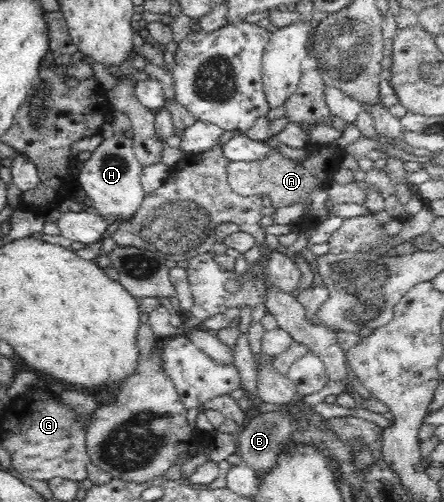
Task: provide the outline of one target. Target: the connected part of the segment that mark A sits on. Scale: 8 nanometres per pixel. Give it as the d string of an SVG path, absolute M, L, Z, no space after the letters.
M309 143L303 147L306 154L299 160L289 160L279 151L279 147L273 147L273 152L265 156L263 160L255 162L230 161L227 164L228 179L230 187L237 194L244 197L271 199L273 209L292 206L297 202L304 205L304 215L299 218L300 222L311 223L307 219L307 208L309 208L309 196L315 188L325 188L332 180L333 173L340 167L341 143L315 144Z

